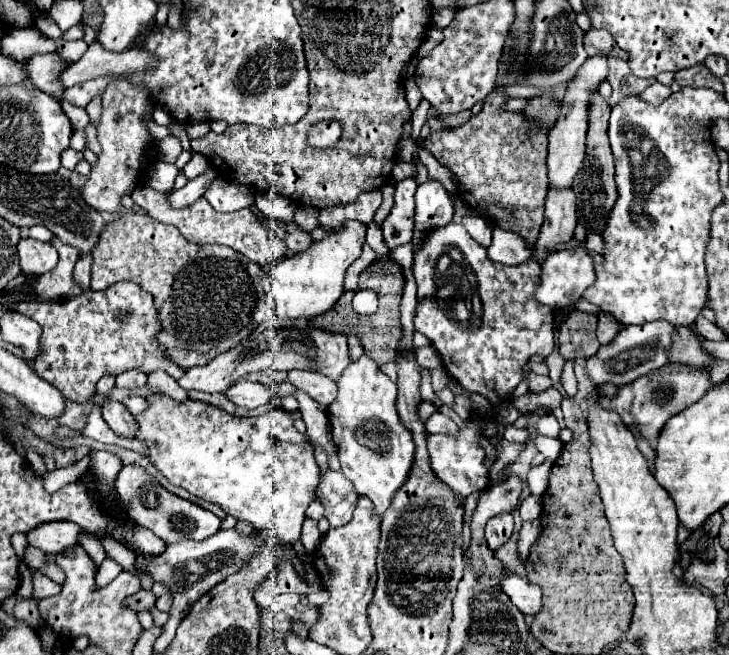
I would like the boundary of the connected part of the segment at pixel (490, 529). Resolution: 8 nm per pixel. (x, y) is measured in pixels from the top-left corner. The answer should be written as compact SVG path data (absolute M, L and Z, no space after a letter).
M501 513L497 517L491 517L485 525L485 541L489 549L499 549L503 543L509 541L513 533L513 515Z

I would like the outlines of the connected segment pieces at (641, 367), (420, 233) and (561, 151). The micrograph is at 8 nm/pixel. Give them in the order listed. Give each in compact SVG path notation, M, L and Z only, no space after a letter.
M653 321L653 323L645 323L645 325L627 325L625 329L621 329L615 335L615 339L609 345L601 345L601 349L593 357L585 359L585 373L595 387L605 385L605 383L613 383L617 387L627 385L635 379L639 379L641 375L647 375L647 373L667 365L675 333L677 333L677 327L669 325L667 321Z
M429 179L415 193L415 235L413 245L419 245L427 231L443 227L453 219L453 203L441 181Z
M597 55L589 57L577 75L569 81L567 95L563 99L563 111L555 123L555 127L549 131L549 155L547 155L547 169L549 169L549 189L569 189L573 185L575 175L579 173L583 161L585 161L585 133L587 133L587 107L589 97L593 91L597 91L599 83L607 77L607 57Z

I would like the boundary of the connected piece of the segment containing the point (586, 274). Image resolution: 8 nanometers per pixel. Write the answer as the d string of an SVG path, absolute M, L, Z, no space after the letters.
M577 245L573 249L553 251L541 267L541 285L535 293L535 297L537 297L539 303L549 305L553 309L569 307L583 297L583 291L589 285L593 285L595 279L597 279L595 277L595 261L593 261L593 255L587 251L585 245Z

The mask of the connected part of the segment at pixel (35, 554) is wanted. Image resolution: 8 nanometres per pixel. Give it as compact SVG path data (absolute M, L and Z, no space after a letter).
M27 545L27 547L25 547L25 563L27 563L31 569L39 569L39 567L45 563L45 553L41 553L39 549Z

